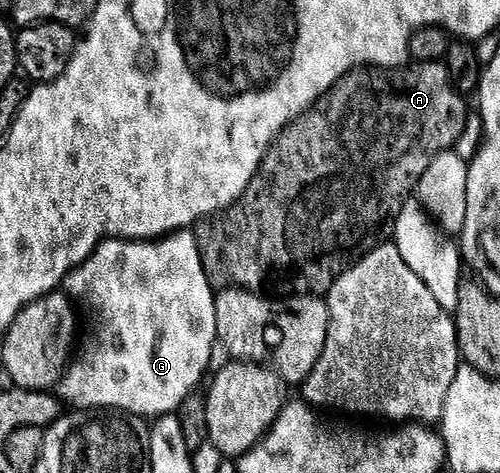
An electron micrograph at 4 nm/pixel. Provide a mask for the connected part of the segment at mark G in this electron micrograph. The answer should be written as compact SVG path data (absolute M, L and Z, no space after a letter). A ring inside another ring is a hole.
M178 232L156 240L106 238L83 265L69 273L63 290L82 307L93 310L93 327L86 338L84 335L83 345L69 363L59 387L60 397L73 405L70 407L88 408L93 412L116 410L139 414L146 420L160 419L176 415L189 393L201 381L206 381L213 349L219 346L217 294L205 271L196 233Z

